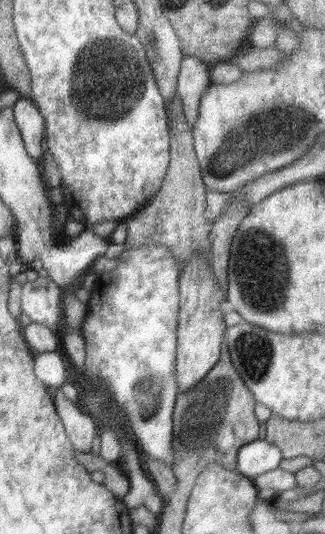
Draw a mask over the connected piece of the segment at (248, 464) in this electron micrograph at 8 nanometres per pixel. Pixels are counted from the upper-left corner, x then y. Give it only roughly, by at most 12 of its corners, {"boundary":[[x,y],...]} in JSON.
{"boundary":[[256,439],[239,450],[236,470],[254,479],[282,459],[275,444]]}

